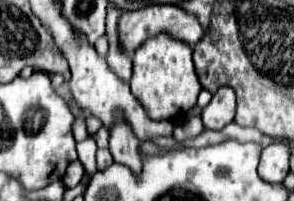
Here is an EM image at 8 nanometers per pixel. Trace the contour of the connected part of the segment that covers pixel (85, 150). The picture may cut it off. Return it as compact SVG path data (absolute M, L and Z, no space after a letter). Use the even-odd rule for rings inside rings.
M88 137L80 143L76 143L76 149L78 149L78 159L84 165L84 173L90 179L98 171L98 167L96 167L96 141L92 137Z

